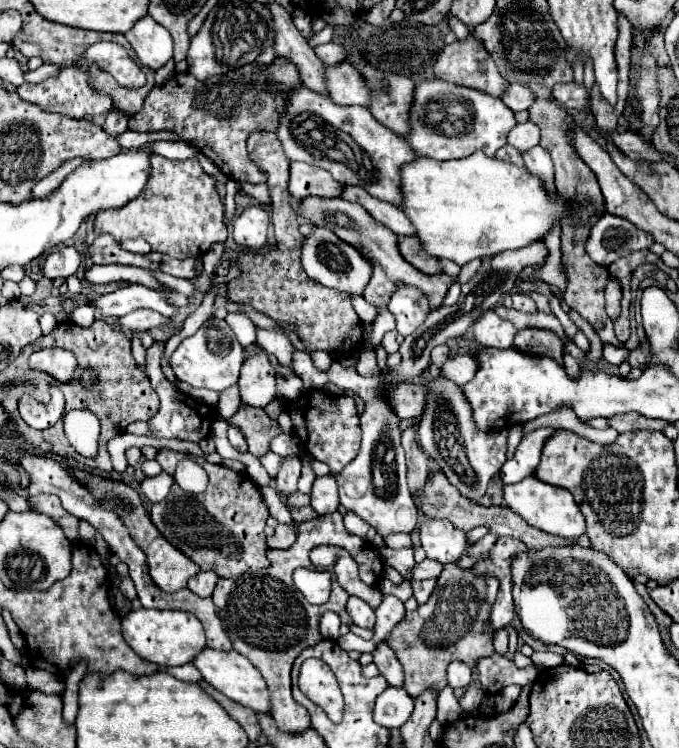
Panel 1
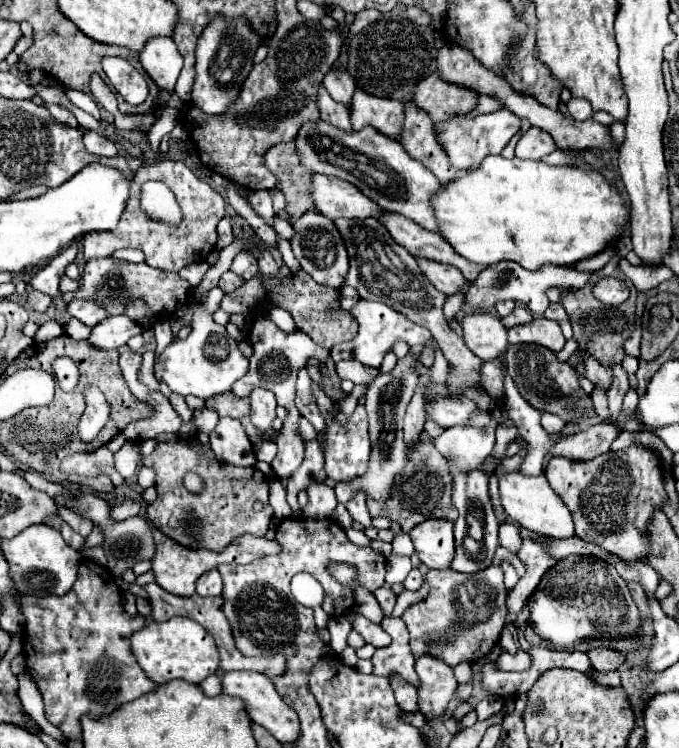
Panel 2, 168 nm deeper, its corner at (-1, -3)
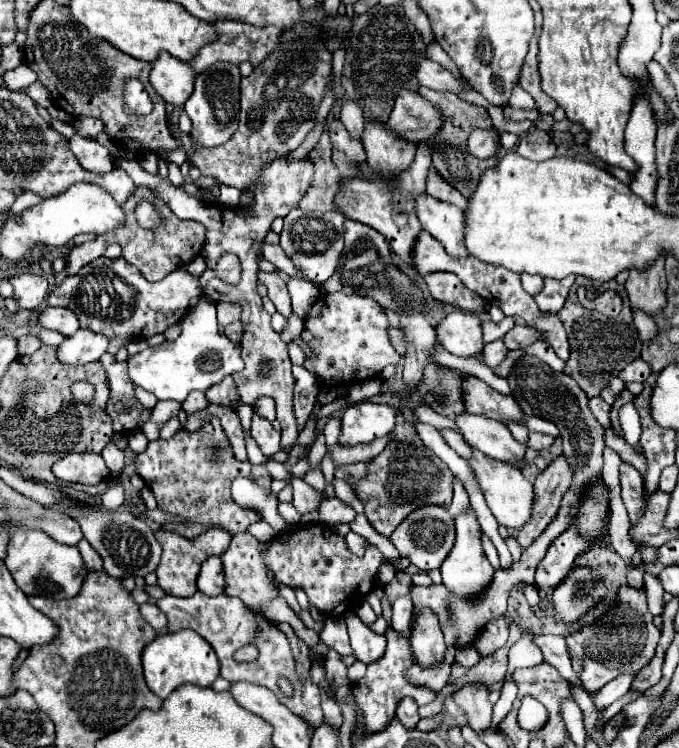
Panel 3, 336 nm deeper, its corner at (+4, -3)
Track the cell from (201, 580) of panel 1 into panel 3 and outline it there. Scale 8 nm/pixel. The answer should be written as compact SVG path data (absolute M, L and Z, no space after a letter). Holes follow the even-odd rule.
M209 557L201 565L201 573L197 579L197 587L201 593L209 597L217 597L225 589L225 575L223 575L223 563L221 557Z

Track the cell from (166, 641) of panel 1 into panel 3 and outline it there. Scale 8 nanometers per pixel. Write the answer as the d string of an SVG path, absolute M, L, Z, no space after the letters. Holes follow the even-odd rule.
M179 631L179 633L163 633L155 637L155 643L149 643L143 651L143 671L149 683L149 689L159 697L167 699L171 691L179 685L191 683L199 687L209 687L219 677L219 661L213 655L213 649L205 639L201 639L195 631Z

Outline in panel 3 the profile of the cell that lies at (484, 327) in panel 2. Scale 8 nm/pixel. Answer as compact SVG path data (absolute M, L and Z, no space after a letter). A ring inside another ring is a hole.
M453 311L435 325L437 343L459 357L473 357L483 351L481 323L477 315Z

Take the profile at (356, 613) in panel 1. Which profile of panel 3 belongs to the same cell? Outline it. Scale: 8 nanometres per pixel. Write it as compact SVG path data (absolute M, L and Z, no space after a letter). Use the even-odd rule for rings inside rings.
M355 613L345 617L349 637L351 637L351 647L353 647L353 657L365 665L381 659L385 653L385 635L373 633Z

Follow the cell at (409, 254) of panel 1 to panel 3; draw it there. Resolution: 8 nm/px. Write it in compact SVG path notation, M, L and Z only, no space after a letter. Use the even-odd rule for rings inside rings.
M433 273L433 275L425 275L423 279L429 287L431 297L441 303L455 305L469 313L483 313L487 309L487 303L479 295L473 295L473 291L469 291L457 275Z

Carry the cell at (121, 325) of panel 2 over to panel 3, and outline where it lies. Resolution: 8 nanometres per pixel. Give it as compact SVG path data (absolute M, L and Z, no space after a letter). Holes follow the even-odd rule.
M79 329L57 347L57 359L69 365L85 365L97 361L105 353L107 343L109 341L103 335L93 335L93 331Z

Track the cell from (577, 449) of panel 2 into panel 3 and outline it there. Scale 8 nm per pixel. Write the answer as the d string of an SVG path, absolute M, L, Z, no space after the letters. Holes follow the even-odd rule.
M557 457L535 481L533 515L515 535L521 551L525 551L541 535L547 523L555 519L565 487L569 487L569 465L565 457Z

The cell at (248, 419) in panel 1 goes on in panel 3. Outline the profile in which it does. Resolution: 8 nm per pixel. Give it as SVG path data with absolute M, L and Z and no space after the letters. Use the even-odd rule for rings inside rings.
M227 375L221 383L209 387L209 389L205 391L205 395L207 395L209 403L217 403L217 405L229 405L229 407L231 407L231 403L239 401L235 383L233 383L233 379L231 379L229 375Z

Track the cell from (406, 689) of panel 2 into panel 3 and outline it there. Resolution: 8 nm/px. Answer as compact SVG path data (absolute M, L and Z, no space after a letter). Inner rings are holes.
M403 699L397 707L397 715L399 723L405 727L405 729L415 729L417 723L419 723L419 715L417 715L417 703L413 703L411 699Z

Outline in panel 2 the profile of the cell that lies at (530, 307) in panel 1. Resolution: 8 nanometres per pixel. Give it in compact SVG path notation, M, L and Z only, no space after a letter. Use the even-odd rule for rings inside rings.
M516 307L508 317L504 317L502 319L502 323L506 325L506 327L512 327L512 325L520 325L520 323L530 323L534 317L532 317L532 313L526 309L526 307Z

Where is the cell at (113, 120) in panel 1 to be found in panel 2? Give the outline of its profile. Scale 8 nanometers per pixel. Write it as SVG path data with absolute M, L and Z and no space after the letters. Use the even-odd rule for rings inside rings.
M86 131L84 133L84 145L90 153L94 155L106 155L106 157L114 157L118 153L118 143L108 139L108 137L102 137L100 133L96 131Z

